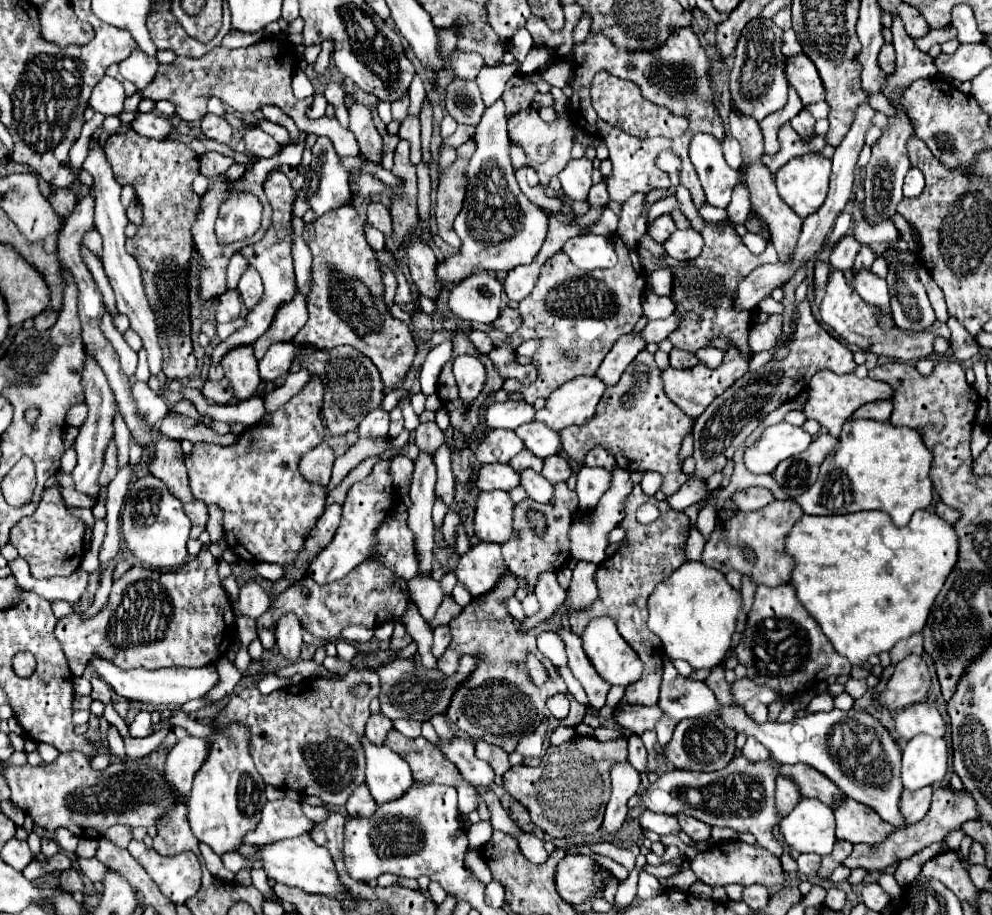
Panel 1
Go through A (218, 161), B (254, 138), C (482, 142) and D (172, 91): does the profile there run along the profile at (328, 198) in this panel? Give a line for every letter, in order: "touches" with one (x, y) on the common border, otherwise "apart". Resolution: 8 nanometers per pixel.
A: apart
B: apart
C: apart
D: touches (332, 143)

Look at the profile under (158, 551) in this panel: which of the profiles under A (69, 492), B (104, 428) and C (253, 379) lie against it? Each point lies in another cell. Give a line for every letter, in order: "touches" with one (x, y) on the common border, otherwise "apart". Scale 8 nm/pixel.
A: apart
B: apart
C: apart

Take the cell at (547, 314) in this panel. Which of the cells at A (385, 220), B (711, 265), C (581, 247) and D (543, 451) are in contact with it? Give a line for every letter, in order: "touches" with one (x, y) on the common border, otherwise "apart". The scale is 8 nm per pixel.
A: apart
B: touches (640, 261)
C: touches (594, 268)
D: apart

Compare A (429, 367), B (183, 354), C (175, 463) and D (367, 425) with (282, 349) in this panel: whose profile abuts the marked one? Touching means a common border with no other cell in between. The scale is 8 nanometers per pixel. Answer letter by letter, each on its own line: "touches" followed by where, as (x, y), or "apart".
A: apart
B: apart
C: apart
D: apart

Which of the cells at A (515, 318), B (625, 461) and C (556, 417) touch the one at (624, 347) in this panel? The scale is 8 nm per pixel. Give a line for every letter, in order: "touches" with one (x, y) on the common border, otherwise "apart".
A: apart
B: touches (625, 369)
C: touches (602, 380)

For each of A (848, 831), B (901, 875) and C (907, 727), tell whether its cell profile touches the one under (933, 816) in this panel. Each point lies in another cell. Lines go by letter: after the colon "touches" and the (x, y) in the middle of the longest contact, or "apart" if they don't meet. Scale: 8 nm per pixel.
A: touches (875, 844)
B: touches (915, 853)
C: apart

